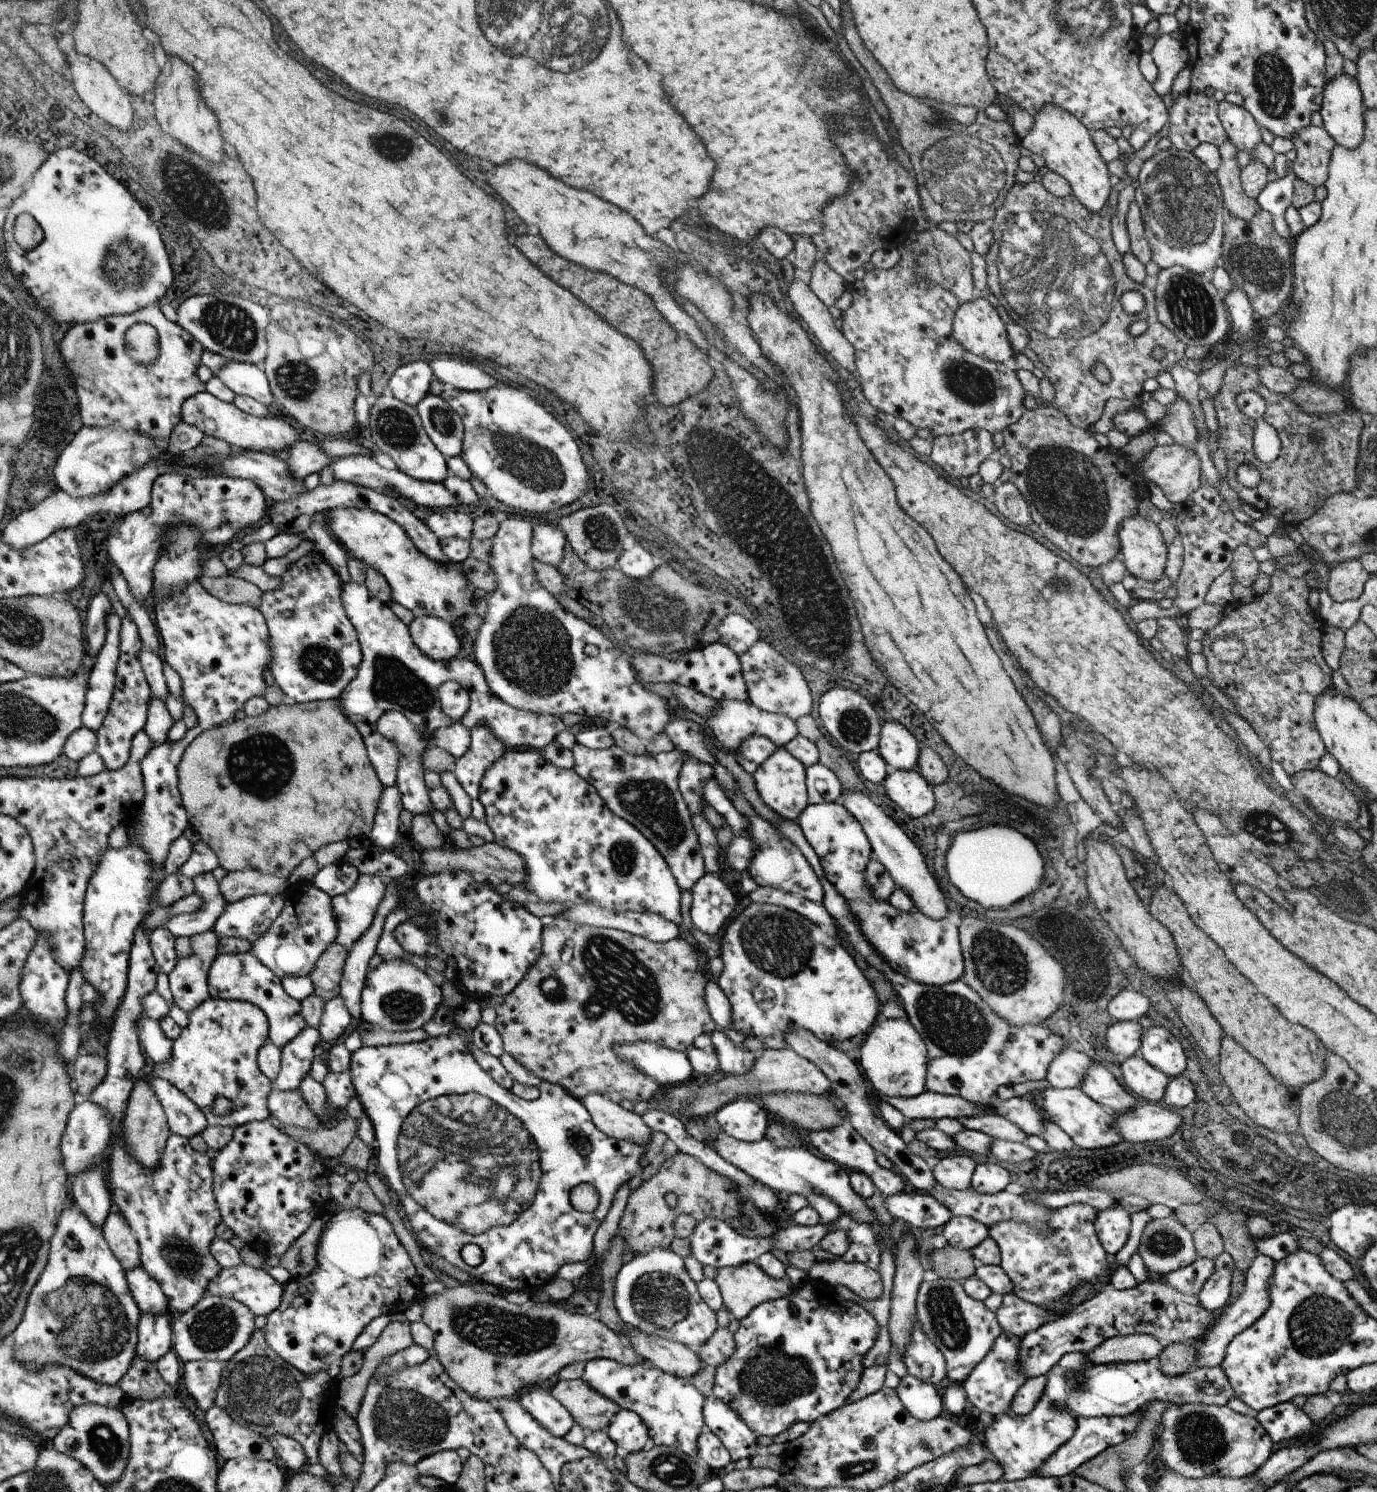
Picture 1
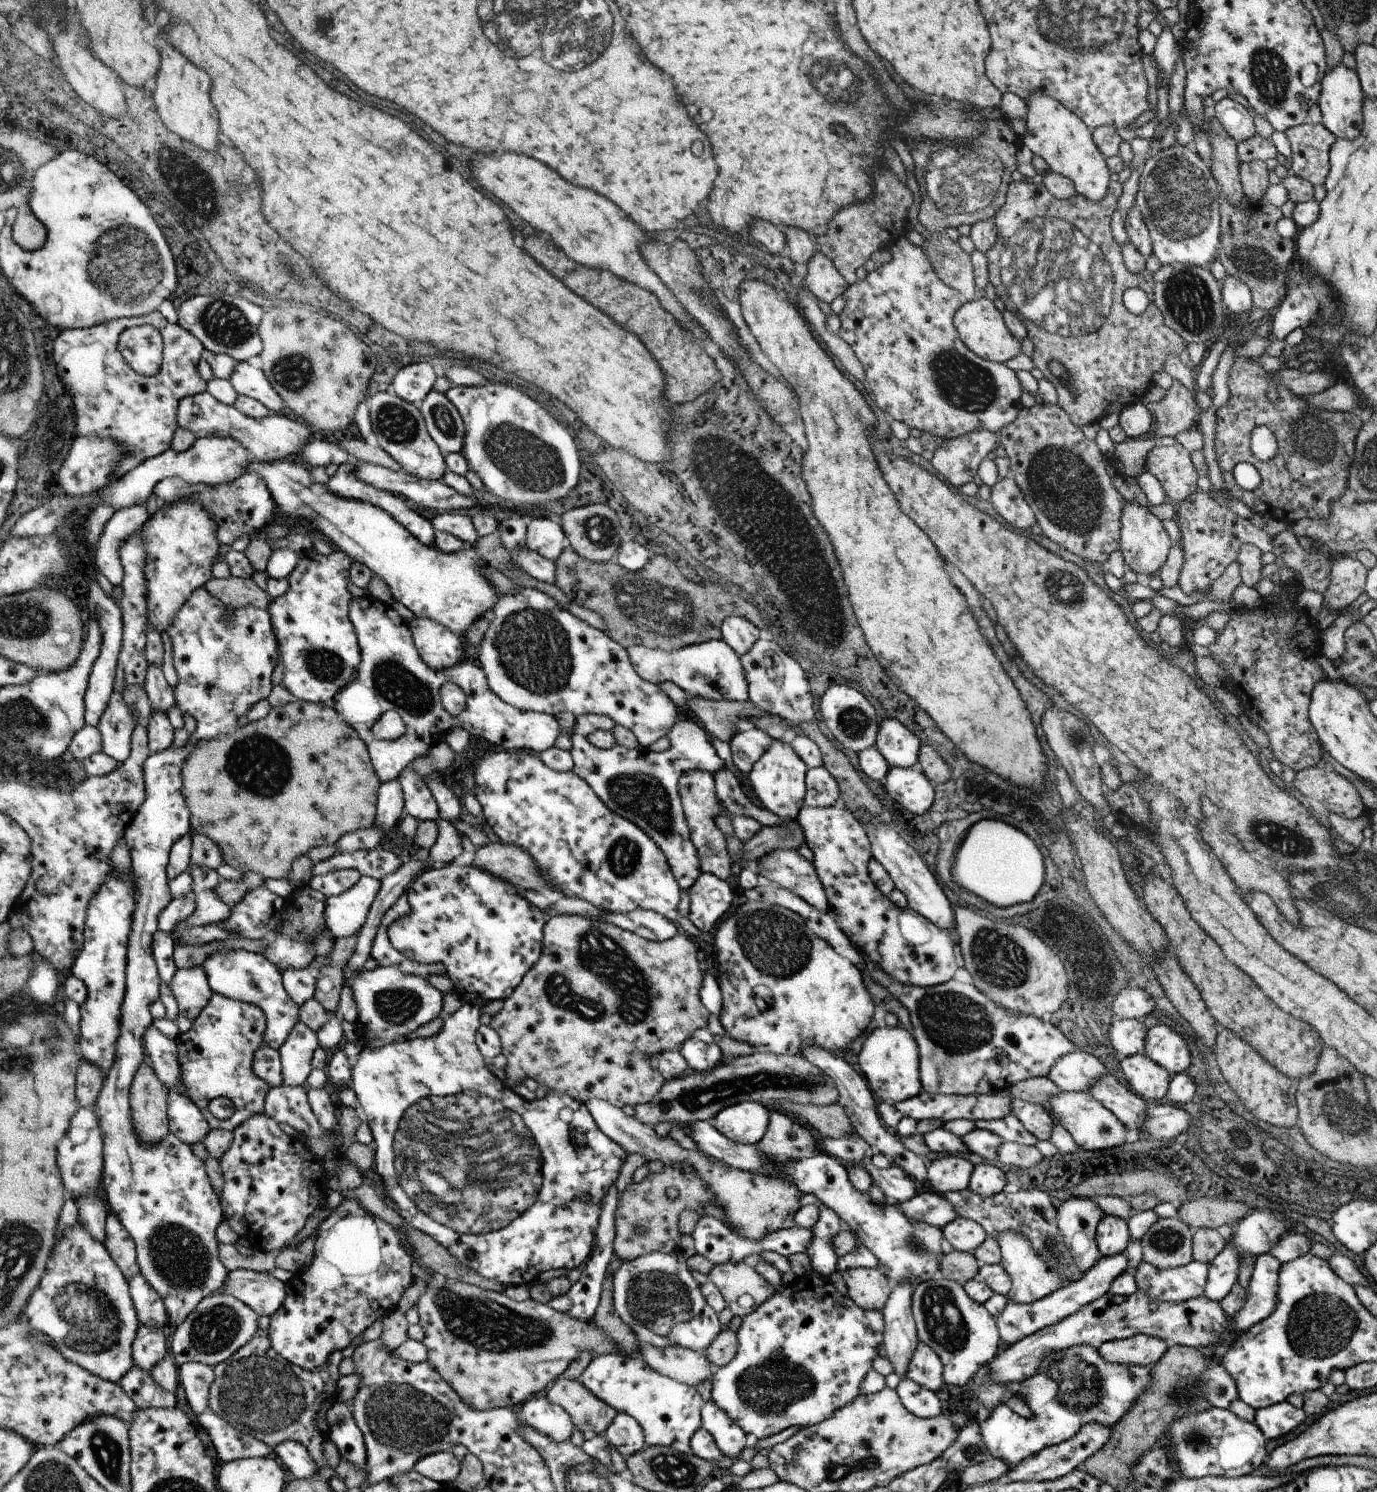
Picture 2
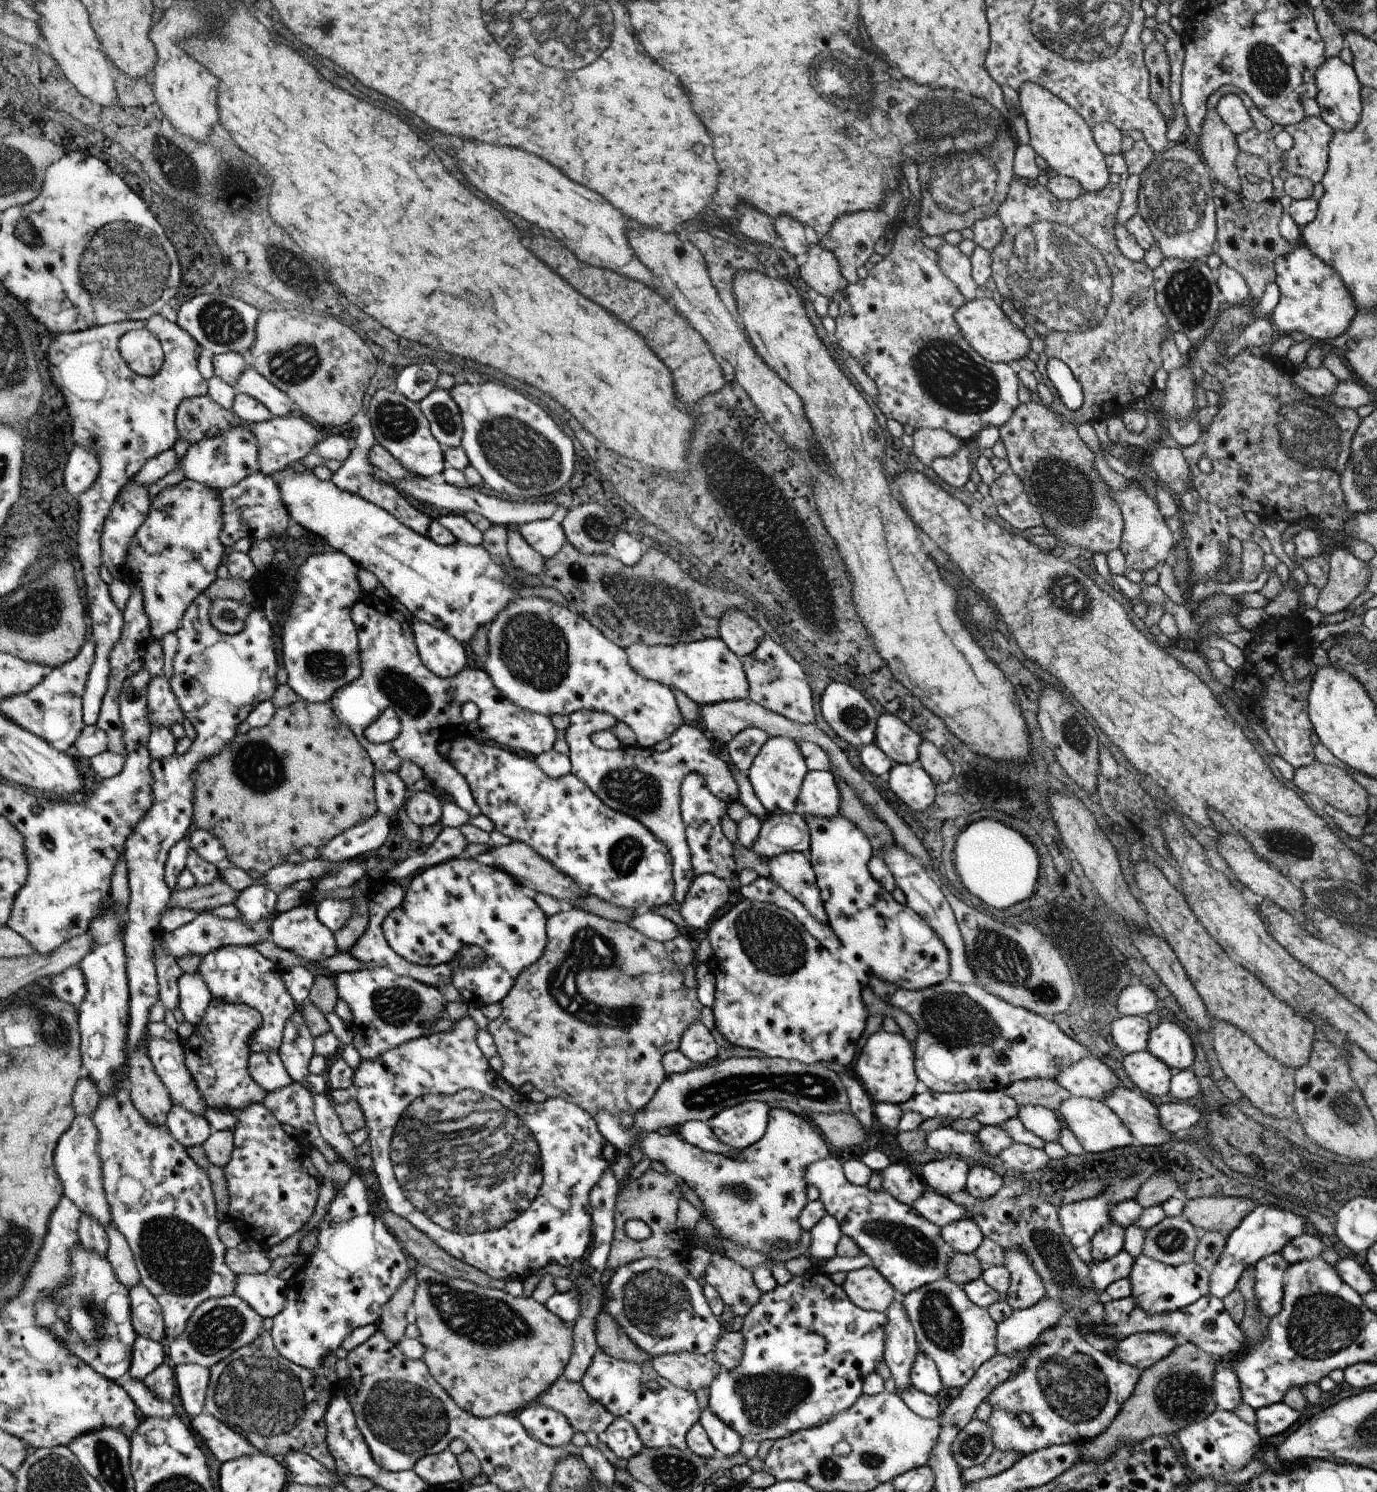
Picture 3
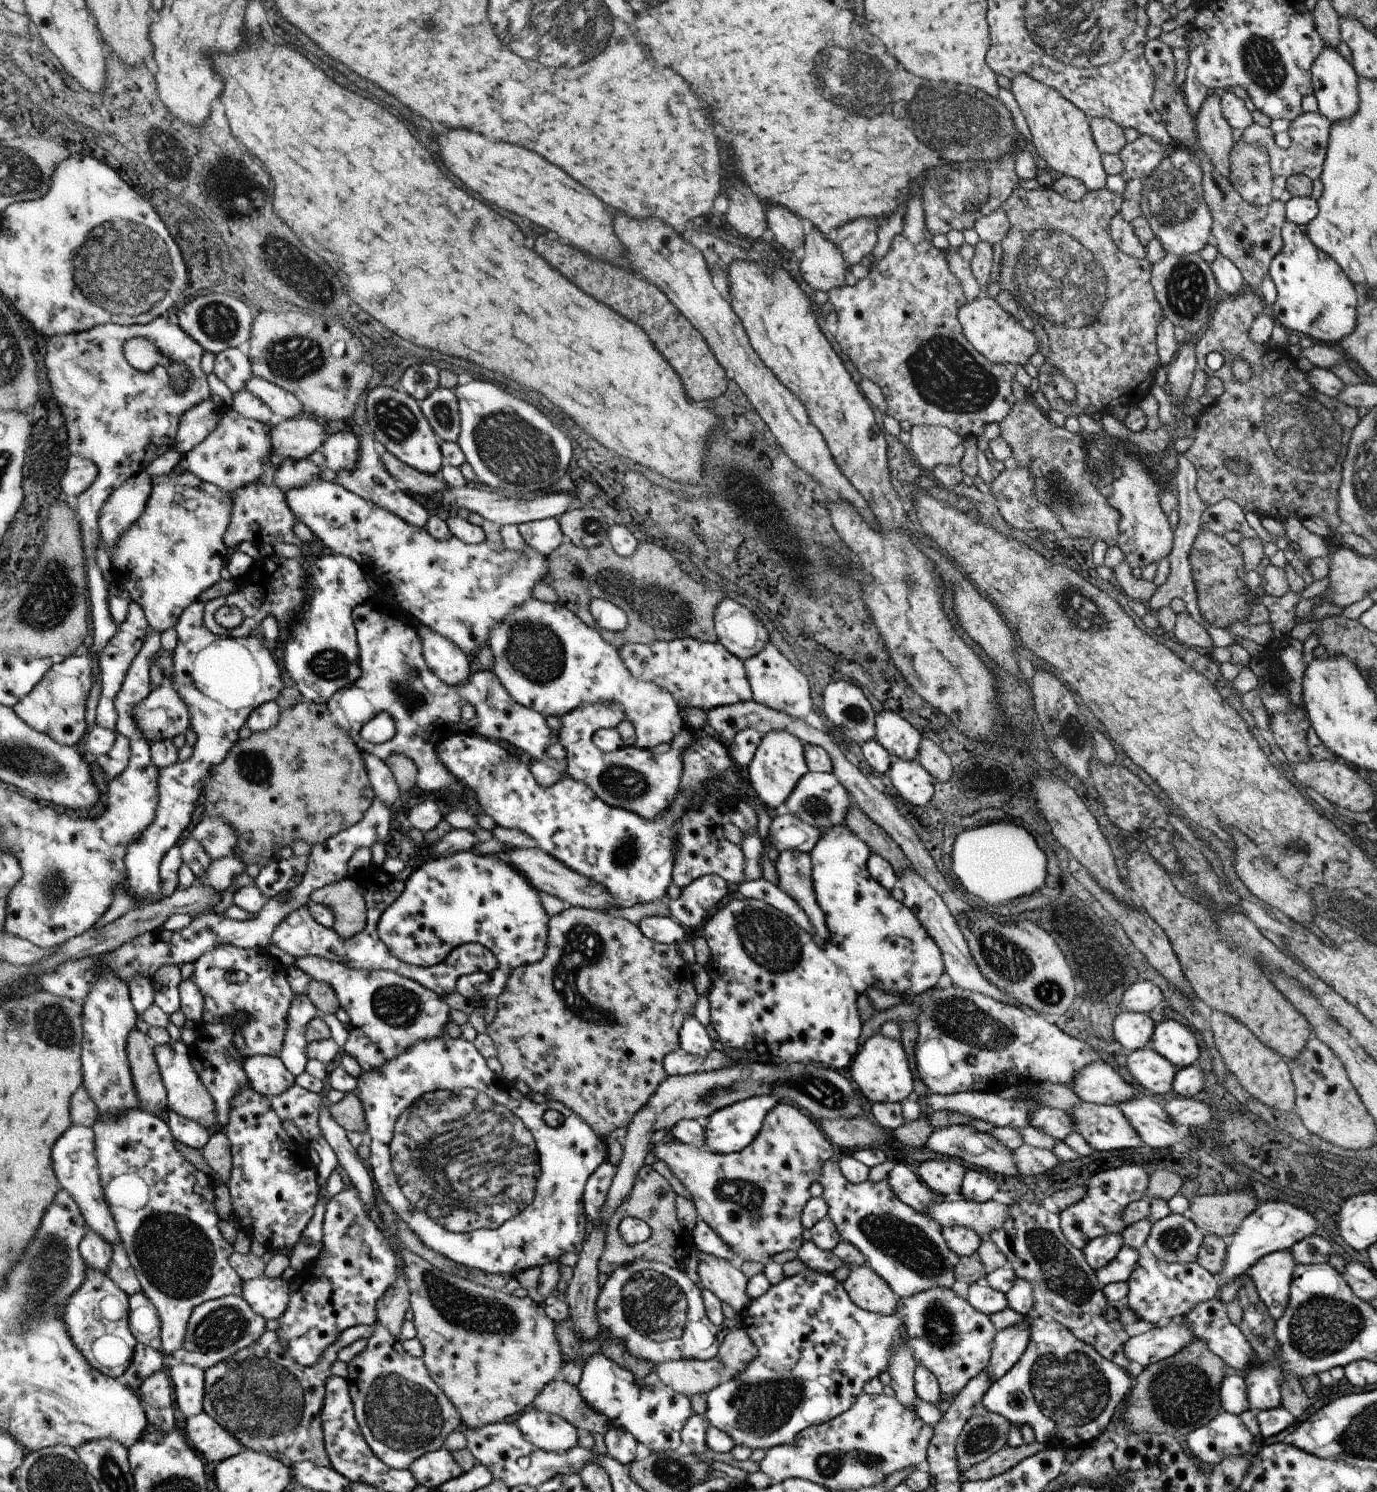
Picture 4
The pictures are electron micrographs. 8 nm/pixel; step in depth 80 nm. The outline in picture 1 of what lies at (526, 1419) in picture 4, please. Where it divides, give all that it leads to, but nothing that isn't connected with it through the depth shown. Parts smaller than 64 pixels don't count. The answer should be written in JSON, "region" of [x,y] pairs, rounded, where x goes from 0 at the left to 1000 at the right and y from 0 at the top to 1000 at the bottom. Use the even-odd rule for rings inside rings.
{"region":[[[391,929],[385,930],[376,938],[386,950],[404,963],[410,964],[417,956],[418,952],[415,952],[415,946],[402,937],[399,932]]]}

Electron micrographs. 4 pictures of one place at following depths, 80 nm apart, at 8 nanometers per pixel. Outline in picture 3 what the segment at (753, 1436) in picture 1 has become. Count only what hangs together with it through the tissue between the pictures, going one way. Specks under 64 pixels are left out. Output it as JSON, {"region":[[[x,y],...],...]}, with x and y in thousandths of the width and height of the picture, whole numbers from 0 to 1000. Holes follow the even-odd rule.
{"region":[[[514,943],[511,945],[508,954],[511,956],[516,968],[521,975],[530,976],[537,973],[540,966],[539,962],[526,954],[525,952],[523,952],[519,946],[517,946]]]}

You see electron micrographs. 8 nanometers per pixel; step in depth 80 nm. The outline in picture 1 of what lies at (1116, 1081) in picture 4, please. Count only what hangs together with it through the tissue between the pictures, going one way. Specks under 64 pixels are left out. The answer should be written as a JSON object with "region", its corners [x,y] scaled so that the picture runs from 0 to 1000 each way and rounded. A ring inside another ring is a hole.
{"region":[[[779,701],[773,703],[763,712],[760,724],[766,729],[784,729],[787,720],[794,713],[793,709],[787,705],[780,704]]]}

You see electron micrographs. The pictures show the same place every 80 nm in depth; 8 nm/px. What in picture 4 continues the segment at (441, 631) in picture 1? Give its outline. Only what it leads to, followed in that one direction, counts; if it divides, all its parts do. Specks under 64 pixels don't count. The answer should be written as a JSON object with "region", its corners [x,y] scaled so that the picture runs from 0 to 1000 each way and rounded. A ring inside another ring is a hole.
{"region":[[[309,419],[302,422],[307,430],[307,440],[318,454],[331,460],[341,454],[341,444],[338,438],[328,428],[325,428]]]}

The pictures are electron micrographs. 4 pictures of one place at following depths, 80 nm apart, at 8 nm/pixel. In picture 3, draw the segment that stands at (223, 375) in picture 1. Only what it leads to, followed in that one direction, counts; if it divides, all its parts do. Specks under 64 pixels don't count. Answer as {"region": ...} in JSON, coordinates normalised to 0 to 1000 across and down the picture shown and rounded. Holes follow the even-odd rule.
{"region":[[[182,245],[174,251],[173,256],[170,259],[171,263],[179,263],[194,272],[199,279],[206,279],[211,278],[214,274],[213,268],[203,259],[200,259],[197,256],[195,256],[192,251],[190,251],[186,247]]]}

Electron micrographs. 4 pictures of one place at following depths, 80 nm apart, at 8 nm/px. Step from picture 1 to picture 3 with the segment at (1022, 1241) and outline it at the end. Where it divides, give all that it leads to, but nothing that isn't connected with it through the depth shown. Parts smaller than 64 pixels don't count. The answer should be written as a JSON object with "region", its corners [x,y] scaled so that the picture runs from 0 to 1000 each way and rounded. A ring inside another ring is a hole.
{"region":[[[821,784],[810,785],[805,788],[805,790],[800,790],[799,791],[804,791],[806,793],[802,795],[802,797],[797,802],[768,809],[769,818],[772,822],[772,826],[779,833],[781,840],[790,848],[793,847],[794,845],[792,843],[793,829],[802,822],[808,820],[808,816],[807,816],[808,808],[813,806],[815,804],[824,804],[827,800],[827,796],[830,794],[825,785]],[[809,793],[814,793],[814,796]],[[729,838],[728,849],[734,854],[734,861],[729,870],[736,877],[746,877],[751,875],[759,869],[759,862],[756,855],[753,853],[749,845],[739,838]]]}

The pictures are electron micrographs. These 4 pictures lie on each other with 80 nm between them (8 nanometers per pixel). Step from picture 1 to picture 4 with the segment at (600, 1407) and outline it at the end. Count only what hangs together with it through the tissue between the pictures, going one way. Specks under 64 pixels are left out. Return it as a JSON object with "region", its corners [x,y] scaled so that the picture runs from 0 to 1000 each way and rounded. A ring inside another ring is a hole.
{"region":[[[399,926],[386,941],[390,946],[412,951],[425,961],[439,961],[444,954],[440,948],[432,946],[421,934],[420,930],[411,926]]]}

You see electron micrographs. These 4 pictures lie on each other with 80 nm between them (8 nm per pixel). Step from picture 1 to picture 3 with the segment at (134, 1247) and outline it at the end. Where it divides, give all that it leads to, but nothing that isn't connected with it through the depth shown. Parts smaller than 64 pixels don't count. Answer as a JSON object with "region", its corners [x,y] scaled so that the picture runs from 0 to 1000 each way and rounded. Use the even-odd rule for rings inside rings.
{"region":[[[83,820],[78,821],[77,825],[80,830],[77,842],[86,859],[94,865],[97,862],[102,861],[102,857],[94,834]]]}

